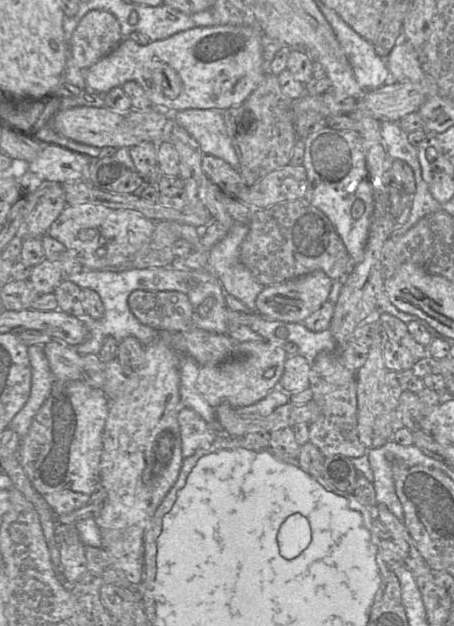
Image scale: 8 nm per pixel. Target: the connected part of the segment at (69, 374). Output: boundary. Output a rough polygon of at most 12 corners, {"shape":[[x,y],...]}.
{"shape":[[52,339],[43,350],[55,380],[81,379],[82,355]]}

